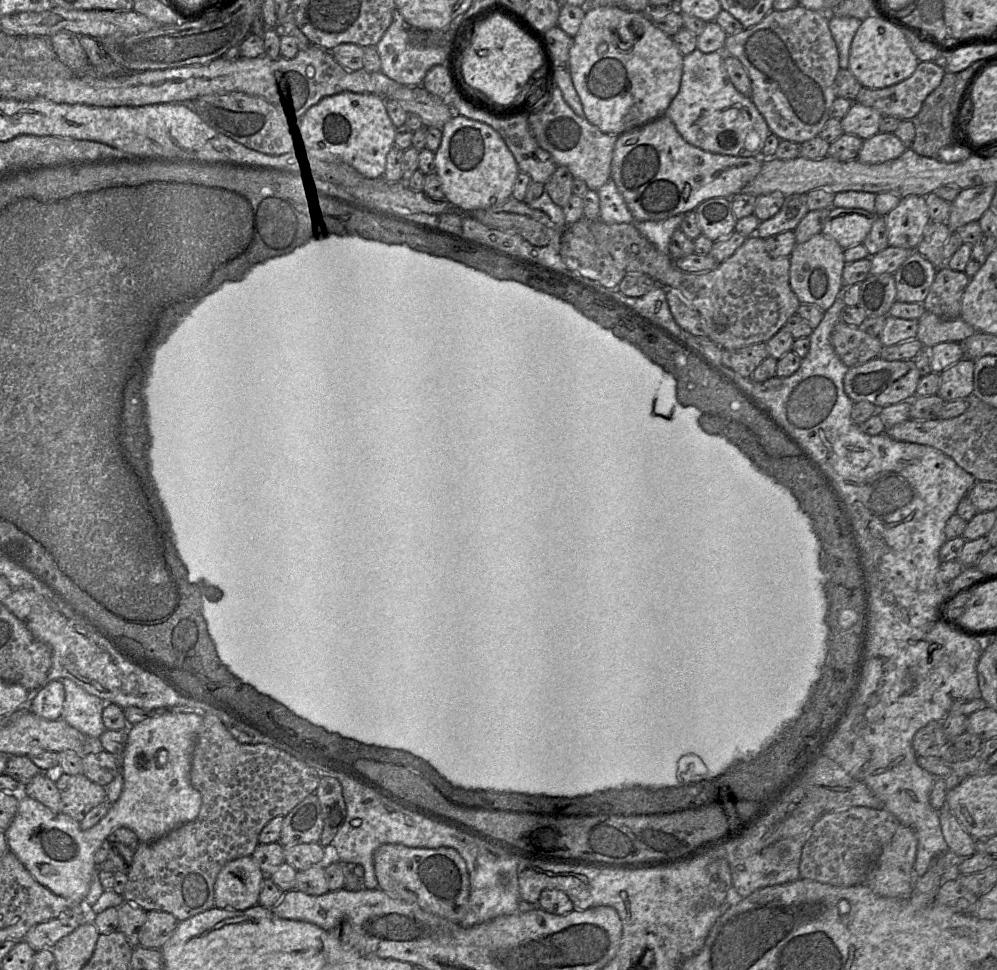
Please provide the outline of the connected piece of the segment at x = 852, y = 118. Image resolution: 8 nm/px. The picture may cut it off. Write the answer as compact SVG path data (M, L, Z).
M853 102L840 122L844 133L866 140L880 132L882 118L878 110Z

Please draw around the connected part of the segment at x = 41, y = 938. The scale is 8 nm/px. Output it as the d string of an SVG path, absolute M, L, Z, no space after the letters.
M87 905L86 916L58 917L47 922L37 924L31 928L23 940L35 951L52 948L61 938L73 932L84 923L93 923L94 914L91 906Z

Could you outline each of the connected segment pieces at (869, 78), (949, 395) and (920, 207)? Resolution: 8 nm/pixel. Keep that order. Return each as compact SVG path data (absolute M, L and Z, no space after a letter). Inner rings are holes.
M875 14L865 18L850 47L848 70L862 87L881 89L910 77L919 60L911 50L903 31Z
M962 358L940 373L937 395L945 402L970 398L974 388L974 360Z
M909 195L886 216L889 246L916 250L931 221L925 196Z

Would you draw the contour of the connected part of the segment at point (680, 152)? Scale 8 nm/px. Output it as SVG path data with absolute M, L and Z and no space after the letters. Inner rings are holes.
M662 116L662 118L655 123L645 124L641 127L628 130L617 137L611 164L611 179L615 182L618 190L622 194L627 204L627 207L629 208L631 214L636 220L660 221L676 216L680 213L694 211L702 202L708 199L716 197L732 198L733 196L741 193L742 188L759 174L762 167L762 162L763 159L761 157L738 157L721 155L711 153L701 148L695 147L683 139L683 137L680 135L675 124L672 122L671 119L669 119L666 116Z

